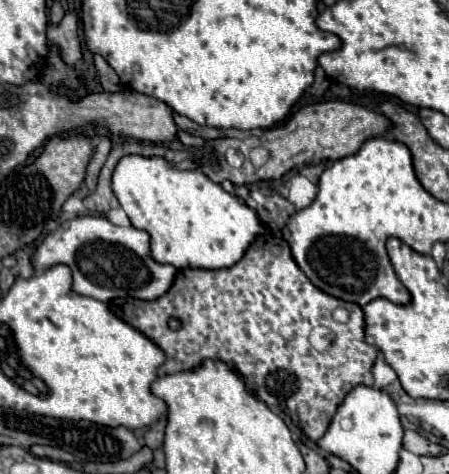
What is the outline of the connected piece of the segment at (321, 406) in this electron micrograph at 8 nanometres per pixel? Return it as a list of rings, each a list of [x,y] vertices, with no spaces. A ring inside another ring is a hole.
[[[275,235],[257,237],[251,243],[249,251],[243,255],[243,259],[237,265],[227,269],[215,269],[215,271],[181,269],[177,273],[173,287],[163,297],[155,301],[139,301],[131,297],[119,299],[113,305],[113,311],[123,321],[133,325],[141,333],[145,333],[155,345],[163,349],[163,353],[167,355],[167,361],[159,369],[159,375],[191,371],[199,367],[203,359],[223,361],[231,369],[235,367],[235,371],[243,377],[245,387],[251,395],[261,399],[267,407],[285,409],[291,415],[293,423],[311,441],[317,441],[319,437],[323,437],[337,407],[343,403],[345,395],[353,387],[357,387],[359,383],[373,385],[371,367],[375,363],[379,349],[365,341],[363,309],[355,303],[345,303],[317,289],[293,261],[289,245],[285,243],[283,237],[275,237]],[[337,307],[345,307],[349,311],[349,323],[333,321],[331,313]],[[171,317],[181,321],[179,329],[169,327]],[[319,325],[335,333],[335,341],[325,353],[315,351],[309,343],[311,331]]]

